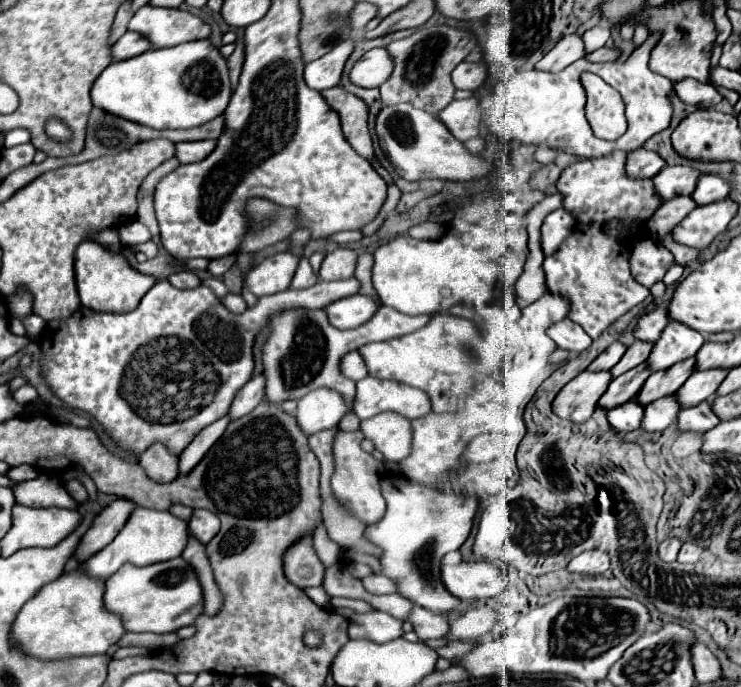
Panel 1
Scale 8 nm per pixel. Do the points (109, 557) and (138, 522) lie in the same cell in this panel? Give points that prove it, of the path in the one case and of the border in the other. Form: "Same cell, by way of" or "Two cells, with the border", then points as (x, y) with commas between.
Same cell, by way of (108, 554)

